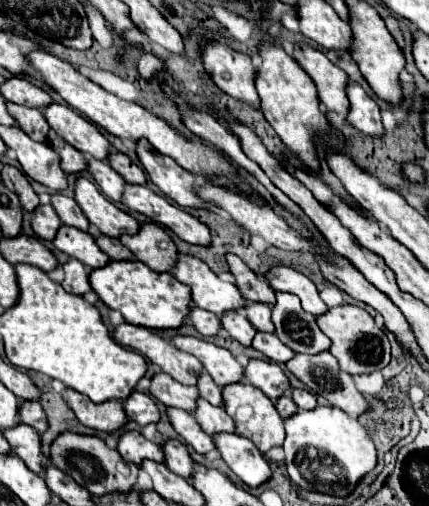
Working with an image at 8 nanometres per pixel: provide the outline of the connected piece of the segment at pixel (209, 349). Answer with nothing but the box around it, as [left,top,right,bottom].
[172,336,244,386]

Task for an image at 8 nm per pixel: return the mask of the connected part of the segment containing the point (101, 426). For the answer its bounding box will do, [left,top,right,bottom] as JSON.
[62,388,126,432]

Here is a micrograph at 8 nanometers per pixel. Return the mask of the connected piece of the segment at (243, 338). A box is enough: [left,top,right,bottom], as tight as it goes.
[220,312,256,346]

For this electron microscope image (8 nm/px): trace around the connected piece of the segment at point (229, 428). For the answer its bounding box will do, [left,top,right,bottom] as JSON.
[192,398,234,434]

